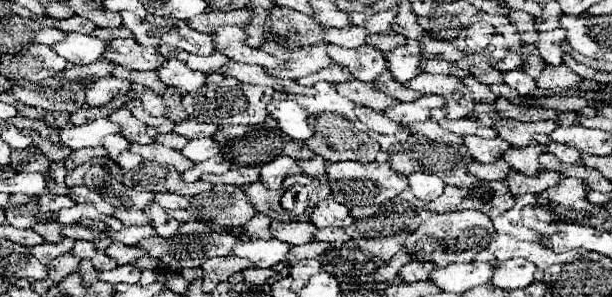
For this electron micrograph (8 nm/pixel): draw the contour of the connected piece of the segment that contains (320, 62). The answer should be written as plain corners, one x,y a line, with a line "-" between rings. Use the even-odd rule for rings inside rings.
267,41
265,45
261,45
261,49
271,53
271,55
275,55
277,59
289,61
287,69
273,69
273,71
269,71
271,75
277,75
277,77
299,79
303,75
311,75
311,73
317,73
317,71
327,69
329,65
333,65
333,59
327,55
325,43
289,49
289,47
283,47
283,45
275,43
275,41

